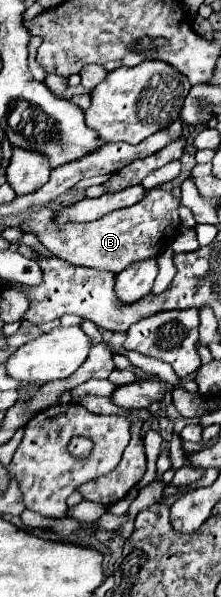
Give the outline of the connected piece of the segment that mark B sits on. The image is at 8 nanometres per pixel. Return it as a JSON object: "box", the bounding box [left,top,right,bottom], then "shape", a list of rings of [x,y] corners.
{"box":[23,188,181,274],"shape":[[[153,188],[147,190],[145,198],[135,206],[115,210],[99,220],[83,224],[63,224],[55,226],[53,216],[63,208],[61,206],[43,206],[39,208],[23,226],[23,232],[33,232],[57,258],[63,258],[71,264],[91,266],[99,270],[111,270],[119,274],[123,268],[133,262],[155,256],[167,242],[167,238],[181,226],[179,206],[181,200],[175,198],[169,190]]]}

